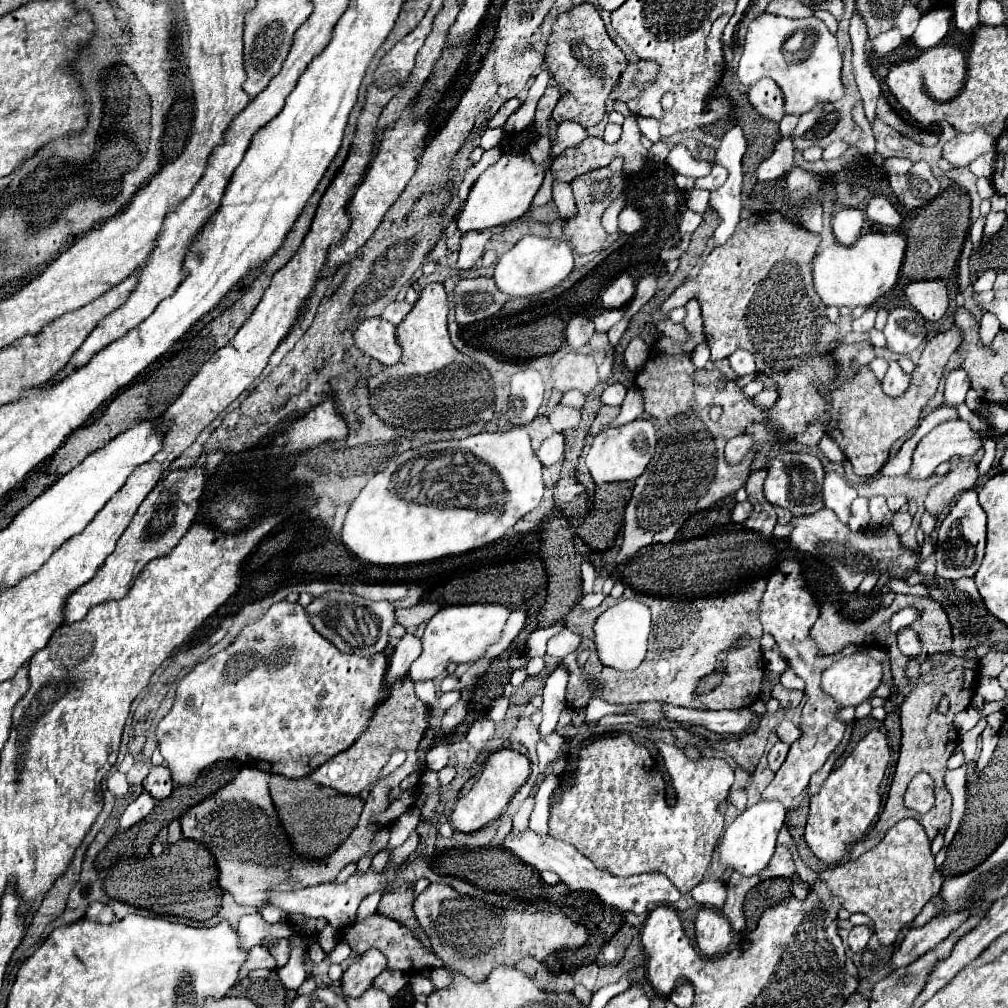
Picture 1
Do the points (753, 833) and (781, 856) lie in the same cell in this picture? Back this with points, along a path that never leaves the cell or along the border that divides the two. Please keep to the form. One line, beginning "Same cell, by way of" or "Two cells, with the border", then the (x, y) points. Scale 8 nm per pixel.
Two cells, with the border (733, 871), (749, 877), (759, 874), (761, 871), (764, 871), (764, 868), (768, 867), (777, 845)

